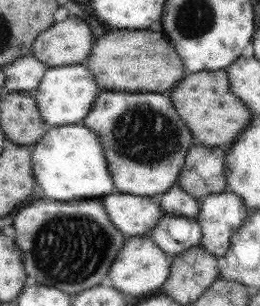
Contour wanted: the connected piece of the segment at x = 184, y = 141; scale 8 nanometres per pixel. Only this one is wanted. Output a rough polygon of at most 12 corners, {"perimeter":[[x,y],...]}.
{"perimeter":[[101,90],[80,124],[114,190],[157,198],[192,143],[170,99]]}

